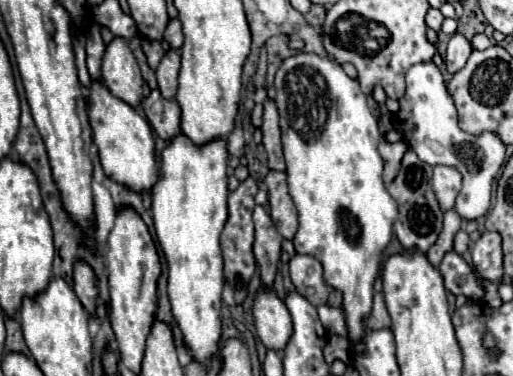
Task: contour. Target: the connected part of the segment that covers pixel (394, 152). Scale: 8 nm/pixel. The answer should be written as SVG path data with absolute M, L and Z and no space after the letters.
M381 137L381 143L378 145L378 151L385 161L385 171L383 171L383 181L385 185L391 185L391 181L395 179L399 167L401 167L401 159L403 159L403 153L407 151L407 145L401 141L401 143L387 143L383 137Z

